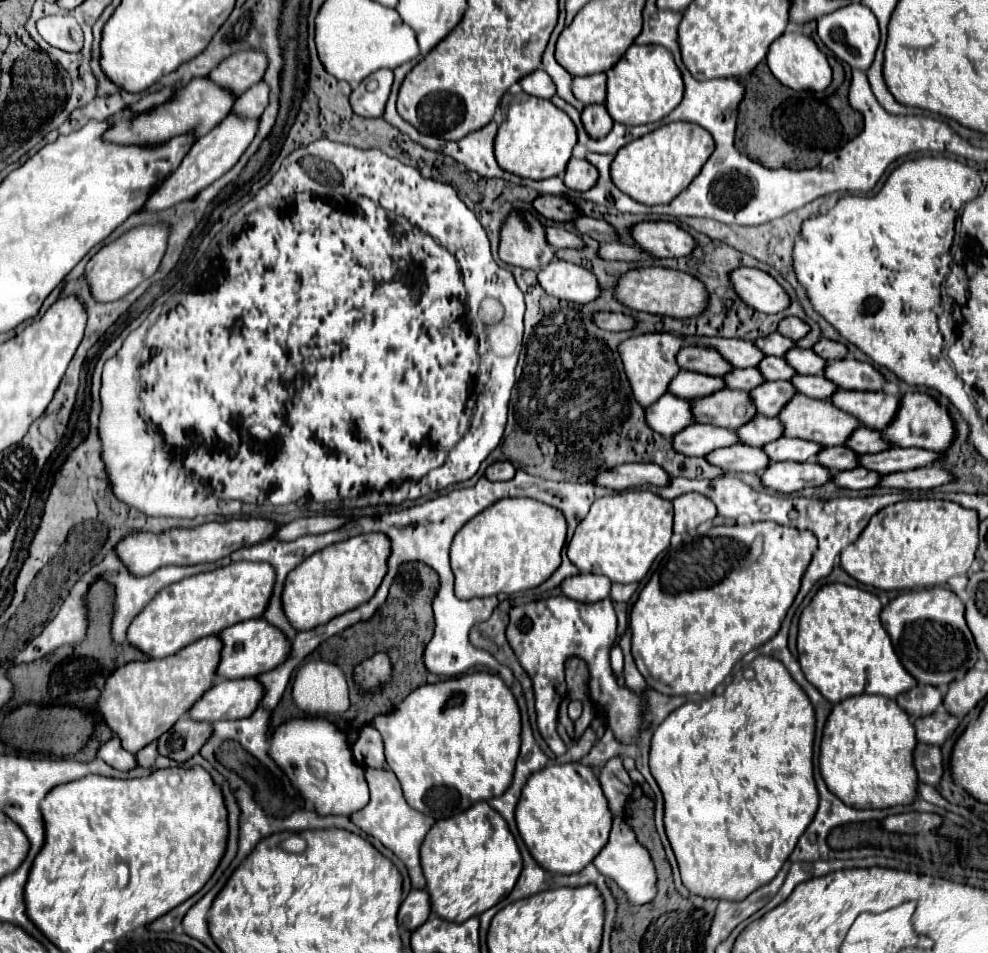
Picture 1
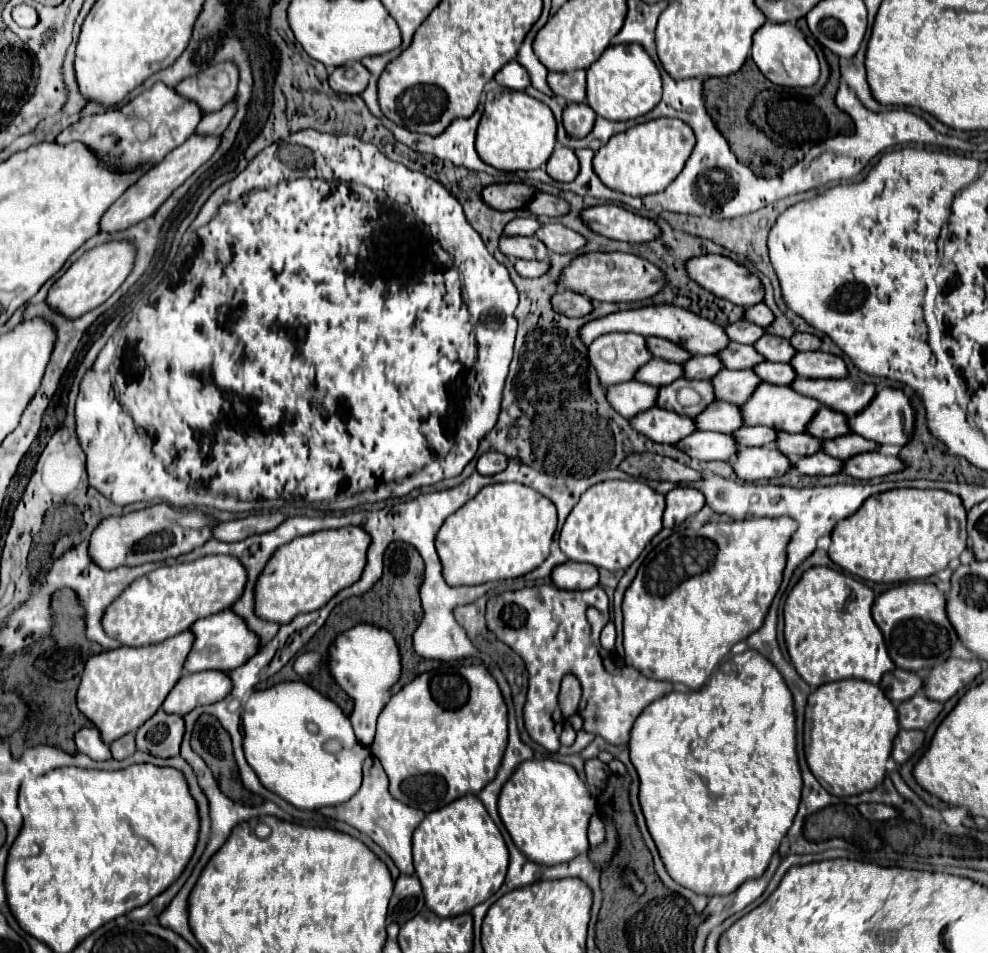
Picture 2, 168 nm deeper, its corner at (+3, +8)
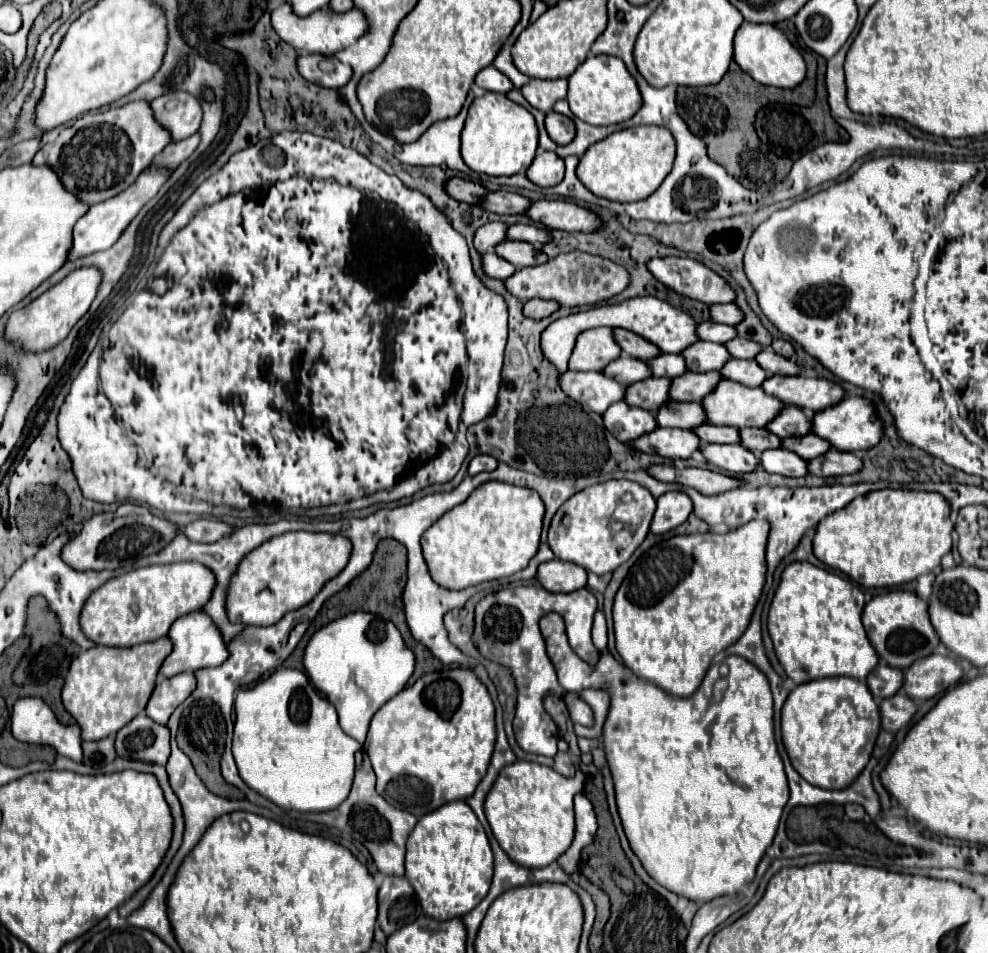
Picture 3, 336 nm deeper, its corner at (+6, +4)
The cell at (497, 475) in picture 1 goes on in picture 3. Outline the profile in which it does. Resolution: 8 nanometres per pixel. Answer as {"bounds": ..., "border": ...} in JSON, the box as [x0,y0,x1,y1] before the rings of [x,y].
{"bounds":[468,455,498,475],"border":[[[476,455],[472,461],[470,461],[470,467],[468,467],[468,473],[470,475],[478,475],[482,471],[494,471],[498,467],[498,461],[492,457],[492,455]]]}

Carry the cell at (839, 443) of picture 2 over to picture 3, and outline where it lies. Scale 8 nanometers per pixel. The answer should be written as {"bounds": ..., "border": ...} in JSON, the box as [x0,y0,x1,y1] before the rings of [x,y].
{"bounds":[784,435,832,459],"border":[[[808,435],[808,437],[784,439],[784,449],[794,451],[804,459],[816,459],[816,457],[822,457],[828,449],[832,449],[832,445],[818,435]]]}

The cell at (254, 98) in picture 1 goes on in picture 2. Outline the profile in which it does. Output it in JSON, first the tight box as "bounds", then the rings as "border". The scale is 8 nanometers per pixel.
{"bounds":[195,103,235,137],"border":[[[229,103],[229,105],[225,105],[221,111],[215,111],[215,113],[211,113],[211,115],[205,115],[205,117],[199,121],[195,133],[197,133],[197,135],[219,137],[219,135],[225,131],[225,127],[229,125],[233,113],[235,113],[235,107]]]}

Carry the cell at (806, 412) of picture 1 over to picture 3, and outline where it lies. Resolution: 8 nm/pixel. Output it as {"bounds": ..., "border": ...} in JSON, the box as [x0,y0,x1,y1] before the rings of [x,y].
{"bounds":[702,379,786,429],"border":[[[724,379],[720,381],[720,389],[702,401],[704,409],[708,409],[708,421],[714,425],[732,425],[738,429],[744,427],[766,427],[770,421],[778,417],[778,413],[786,407],[786,403],[778,401],[776,397],[768,395],[764,389],[750,389],[736,381]]]}

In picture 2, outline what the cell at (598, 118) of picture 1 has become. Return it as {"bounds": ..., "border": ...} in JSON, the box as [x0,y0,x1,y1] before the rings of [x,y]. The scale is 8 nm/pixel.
{"bounds":[563,103,597,139],"border":[[[585,103],[583,105],[567,105],[563,109],[563,127],[565,127],[567,135],[583,139],[593,129],[595,117],[597,115]]]}

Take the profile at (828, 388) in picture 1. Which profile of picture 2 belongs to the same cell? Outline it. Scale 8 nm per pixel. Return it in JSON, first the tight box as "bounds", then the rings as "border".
{"bounds":[751,361,797,385],"border":[[[761,361],[751,369],[753,373],[759,373],[759,379],[775,385],[789,385],[797,375],[791,369],[789,363],[771,363],[771,361]]]}

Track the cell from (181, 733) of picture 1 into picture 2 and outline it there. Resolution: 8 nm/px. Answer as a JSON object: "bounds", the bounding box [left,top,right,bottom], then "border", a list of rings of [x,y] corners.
{"bounds":[135,709,185,757],"border":[[[159,709],[151,719],[145,721],[135,731],[137,751],[151,753],[155,757],[175,757],[179,755],[181,737],[185,733],[185,723],[179,715],[169,715]]]}

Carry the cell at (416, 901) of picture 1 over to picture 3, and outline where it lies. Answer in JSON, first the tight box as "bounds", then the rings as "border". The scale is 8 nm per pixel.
{"bounds":[378,877,422,935],"border":[[[384,877],[378,891],[378,925],[386,935],[416,921],[422,915],[420,901],[406,877]]]}

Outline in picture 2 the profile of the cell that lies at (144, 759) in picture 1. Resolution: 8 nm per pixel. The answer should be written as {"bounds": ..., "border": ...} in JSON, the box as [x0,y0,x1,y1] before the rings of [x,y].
{"bounds":[109,733,135,759],"border":[[[127,733],[119,739],[115,739],[111,745],[109,745],[109,751],[111,751],[111,757],[113,759],[125,759],[129,755],[135,753],[135,737],[133,733]]]}

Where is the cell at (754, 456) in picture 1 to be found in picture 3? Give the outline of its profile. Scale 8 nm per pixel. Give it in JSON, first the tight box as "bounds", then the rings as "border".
{"bounds":[630,427,702,459],"border":[[[660,427],[656,433],[646,433],[640,441],[632,441],[630,445],[644,453],[656,453],[668,459],[690,459],[694,451],[700,451],[702,441],[694,431]]]}

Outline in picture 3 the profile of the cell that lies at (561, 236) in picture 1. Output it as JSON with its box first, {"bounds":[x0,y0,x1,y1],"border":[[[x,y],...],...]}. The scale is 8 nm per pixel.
{"bounds":[474,223,508,253],"border":[[[488,223],[488,225],[482,225],[478,231],[476,231],[476,237],[474,237],[474,245],[480,253],[488,253],[492,251],[500,241],[506,239],[506,233],[508,233],[508,225],[506,223]]]}

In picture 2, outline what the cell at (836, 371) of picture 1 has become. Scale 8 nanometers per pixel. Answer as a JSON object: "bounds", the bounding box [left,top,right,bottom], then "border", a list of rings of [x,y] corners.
{"bounds":[789,351,847,379],"border":[[[807,351],[807,353],[795,353],[791,357],[789,365],[795,369],[797,377],[807,377],[807,379],[839,379],[847,375],[847,367],[841,357],[821,353],[821,351]]]}

